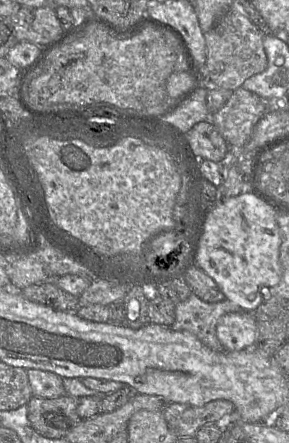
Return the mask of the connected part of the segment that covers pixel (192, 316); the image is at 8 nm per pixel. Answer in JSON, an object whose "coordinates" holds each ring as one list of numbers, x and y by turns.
{"coordinates":[[192,293,186,300,176,304,175,322,171,328,192,333,213,351,224,351,216,335,216,326,220,317,233,312,247,311,228,299,207,303]]}

